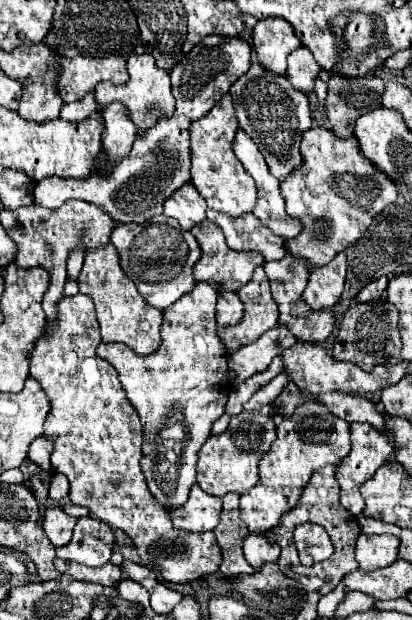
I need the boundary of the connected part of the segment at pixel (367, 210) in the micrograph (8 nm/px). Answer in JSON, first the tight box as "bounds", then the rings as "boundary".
{"bounds":[280,128,396,270],"boundary":[[[310,128],[302,134],[300,154],[302,164],[280,180],[286,212],[302,222],[302,232],[286,240],[284,248],[294,258],[304,260],[312,270],[324,266],[338,252],[356,242],[368,230],[374,216],[396,200],[396,186],[360,154],[356,138],[340,140],[326,128]]]}

